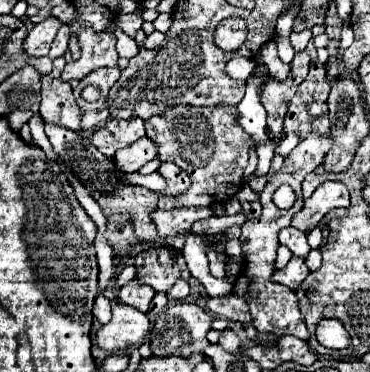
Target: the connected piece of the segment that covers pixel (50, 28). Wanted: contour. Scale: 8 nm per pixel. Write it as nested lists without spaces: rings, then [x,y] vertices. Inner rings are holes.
[[[48,16],[46,20],[42,20],[40,24],[36,24],[30,34],[24,40],[24,50],[28,56],[44,56],[50,50],[50,44],[58,32],[58,28],[62,26],[62,22],[54,16]]]

